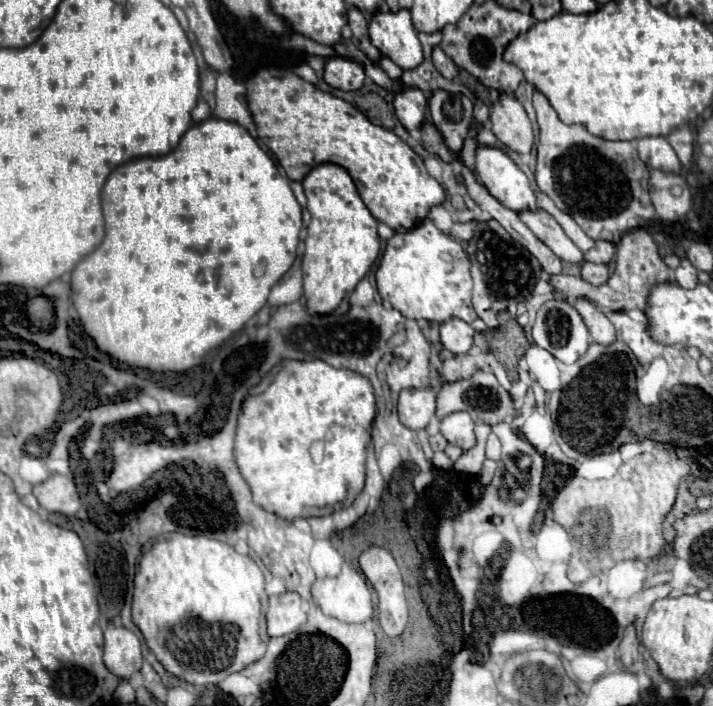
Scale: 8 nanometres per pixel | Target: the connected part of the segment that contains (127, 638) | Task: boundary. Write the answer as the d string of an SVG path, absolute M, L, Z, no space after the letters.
M112 622L104 630L104 664L120 680L128 680L142 668L140 640L126 628L116 628Z

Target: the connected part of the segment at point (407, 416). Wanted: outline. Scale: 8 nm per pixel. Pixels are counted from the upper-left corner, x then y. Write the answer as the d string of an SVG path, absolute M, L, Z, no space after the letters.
M402 390L398 400L400 422L410 430L422 430L436 414L436 394L424 390Z

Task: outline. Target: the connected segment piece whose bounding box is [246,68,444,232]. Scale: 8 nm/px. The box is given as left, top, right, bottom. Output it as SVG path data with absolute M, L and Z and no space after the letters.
M262 68L246 82L246 100L254 118L258 140L266 144L272 156L276 156L280 166L286 170L288 178L300 182L314 166L322 162L334 162L348 170L370 214L378 222L384 222L394 228L396 232L410 230L426 218L430 206L444 202L444 188L438 180L428 174L424 160L408 144L404 144L394 132L372 124L352 104L332 96L330 92L318 90L314 84L304 82L296 74L284 68Z

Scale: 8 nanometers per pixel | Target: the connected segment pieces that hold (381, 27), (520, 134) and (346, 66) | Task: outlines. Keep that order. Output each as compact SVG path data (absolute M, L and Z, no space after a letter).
M400 10L396 14L376 12L370 18L368 30L372 44L380 50L380 54L388 56L402 70L414 70L424 62L422 44L408 10Z
M502 94L490 112L494 136L518 154L528 154L532 150L534 134L524 106L510 94Z
M332 56L324 66L324 80L338 90L358 90L364 84L364 70L358 62Z

